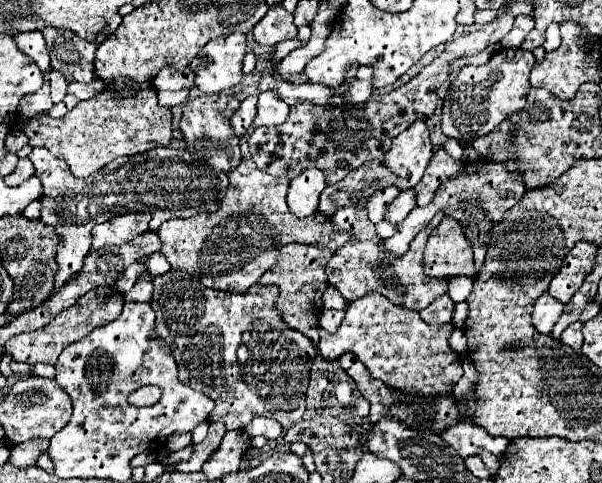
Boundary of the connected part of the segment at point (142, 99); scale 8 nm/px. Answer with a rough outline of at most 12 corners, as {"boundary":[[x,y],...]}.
{"boundary":[[109,83],[21,131],[75,177],[173,139],[145,83]]}

